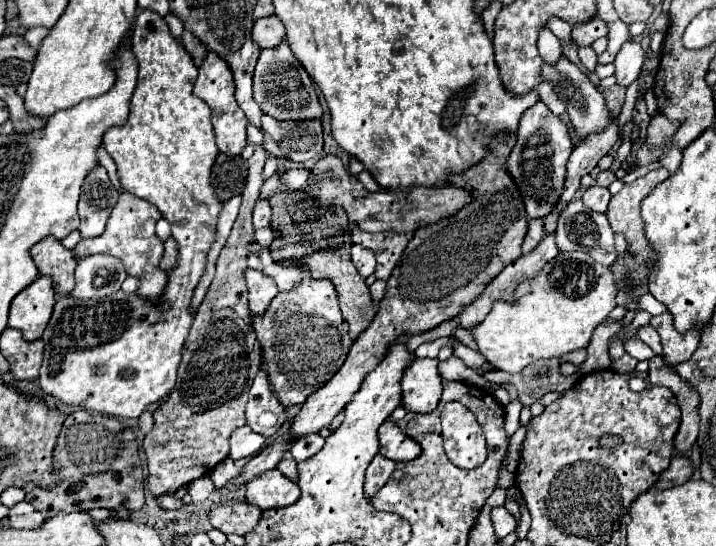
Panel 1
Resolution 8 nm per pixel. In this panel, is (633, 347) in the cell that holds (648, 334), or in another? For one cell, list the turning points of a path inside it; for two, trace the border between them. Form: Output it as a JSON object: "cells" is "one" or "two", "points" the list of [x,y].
{"cells":"two","points":[[633,338],[637,340],[642,340],[642,342],[647,344],[655,352],[656,356]]}

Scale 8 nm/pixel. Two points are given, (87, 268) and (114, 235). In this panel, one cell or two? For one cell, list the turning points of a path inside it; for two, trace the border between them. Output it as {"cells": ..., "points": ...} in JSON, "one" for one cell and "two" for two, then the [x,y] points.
{"cells":"two","points":[[77,260],[95,254],[116,256],[123,261],[124,267],[127,269],[128,275]]}

